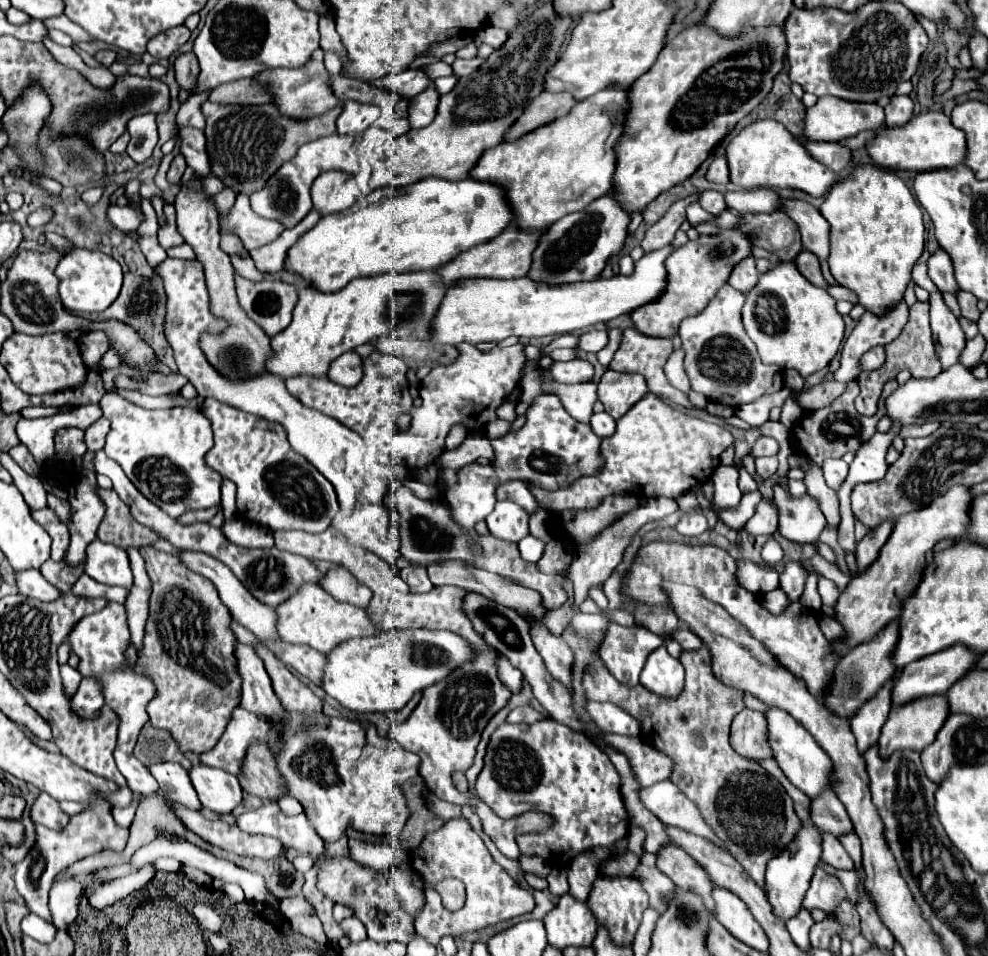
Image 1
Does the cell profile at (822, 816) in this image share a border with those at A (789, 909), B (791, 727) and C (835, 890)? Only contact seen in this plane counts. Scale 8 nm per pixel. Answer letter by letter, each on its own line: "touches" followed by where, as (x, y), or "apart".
A: touches (816, 827)
B: touches (821, 792)
C: apart

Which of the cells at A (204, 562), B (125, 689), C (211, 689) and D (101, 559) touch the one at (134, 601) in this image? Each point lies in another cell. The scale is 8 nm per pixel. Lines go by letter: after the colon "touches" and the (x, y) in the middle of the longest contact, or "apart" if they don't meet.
A: apart
B: touches (127, 623)
C: touches (148, 599)
D: touches (130, 568)

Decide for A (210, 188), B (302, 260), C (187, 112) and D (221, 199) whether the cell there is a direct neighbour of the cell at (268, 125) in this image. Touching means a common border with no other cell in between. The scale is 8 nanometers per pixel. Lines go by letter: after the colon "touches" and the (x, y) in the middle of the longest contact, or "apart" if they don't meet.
A: touches (218, 178)
B: apart
C: touches (204, 114)
D: touches (232, 190)

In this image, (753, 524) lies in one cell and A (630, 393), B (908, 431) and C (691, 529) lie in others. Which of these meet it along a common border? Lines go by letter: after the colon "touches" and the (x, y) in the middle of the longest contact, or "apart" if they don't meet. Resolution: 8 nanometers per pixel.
A: apart
B: apart
C: apart

